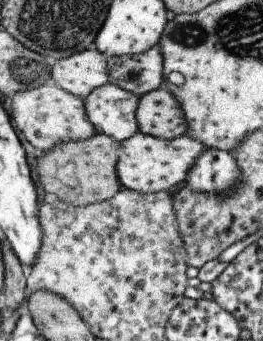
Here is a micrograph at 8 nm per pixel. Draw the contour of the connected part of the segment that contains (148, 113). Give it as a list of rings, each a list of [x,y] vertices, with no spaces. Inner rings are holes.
[[[162,86],[141,95],[135,110],[137,131],[141,134],[172,140],[185,135],[185,116],[174,96]]]

